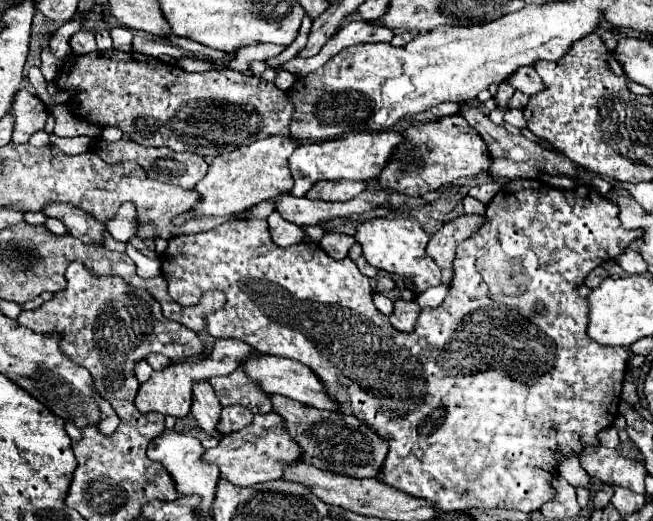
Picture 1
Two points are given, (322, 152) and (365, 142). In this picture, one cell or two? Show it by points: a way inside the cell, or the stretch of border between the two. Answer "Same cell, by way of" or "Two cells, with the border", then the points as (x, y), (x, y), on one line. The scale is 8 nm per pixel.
Same cell, by way of (330, 147)

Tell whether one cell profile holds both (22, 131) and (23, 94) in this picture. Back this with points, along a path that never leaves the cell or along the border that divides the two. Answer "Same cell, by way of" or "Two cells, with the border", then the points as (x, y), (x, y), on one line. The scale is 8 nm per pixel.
Same cell, by way of (21, 113)

